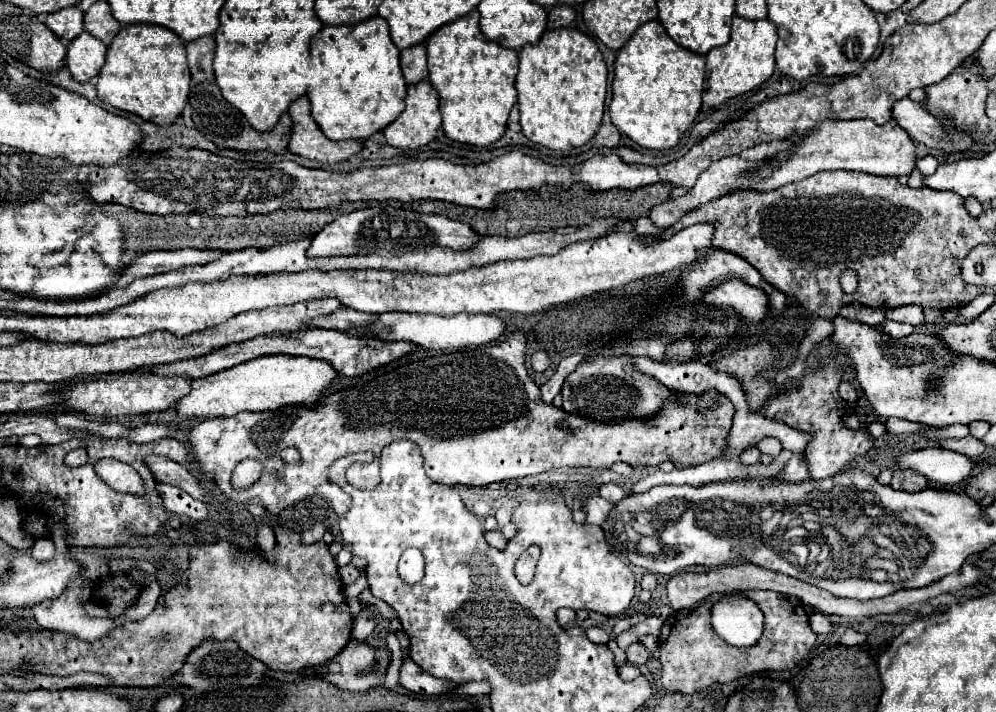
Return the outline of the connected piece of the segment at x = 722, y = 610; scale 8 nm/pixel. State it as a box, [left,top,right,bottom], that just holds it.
[711,591,763,647]

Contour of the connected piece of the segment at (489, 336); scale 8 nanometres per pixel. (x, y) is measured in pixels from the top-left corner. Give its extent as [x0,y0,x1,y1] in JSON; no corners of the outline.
[349,313,505,349]

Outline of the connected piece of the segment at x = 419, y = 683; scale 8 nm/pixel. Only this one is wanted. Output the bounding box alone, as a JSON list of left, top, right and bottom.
[399,657,453,695]

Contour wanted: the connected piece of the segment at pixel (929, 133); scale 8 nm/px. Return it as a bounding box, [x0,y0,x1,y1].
[893,99,971,153]

